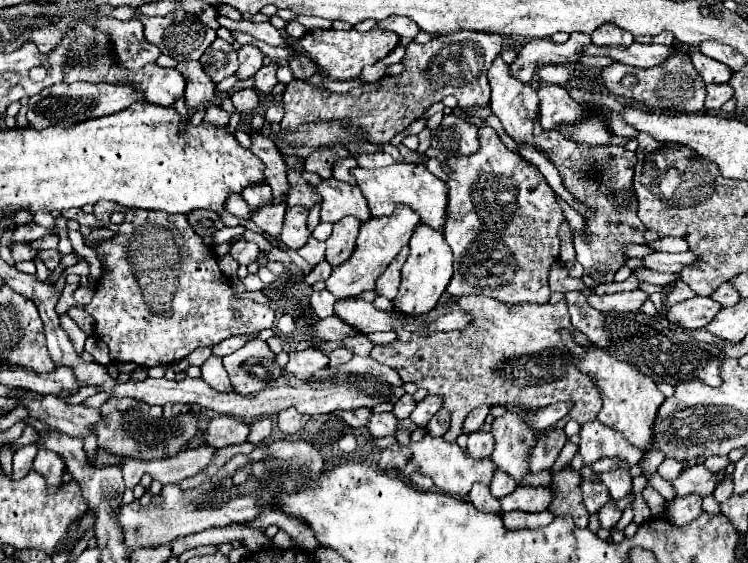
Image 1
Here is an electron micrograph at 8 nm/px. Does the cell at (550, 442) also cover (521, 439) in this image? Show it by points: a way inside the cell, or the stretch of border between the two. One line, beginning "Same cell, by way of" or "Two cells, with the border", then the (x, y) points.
Two cells, with the border (529, 473), (529, 467), (527, 465), (527, 455), (530, 453), (531, 447), (535, 445), (535, 438)

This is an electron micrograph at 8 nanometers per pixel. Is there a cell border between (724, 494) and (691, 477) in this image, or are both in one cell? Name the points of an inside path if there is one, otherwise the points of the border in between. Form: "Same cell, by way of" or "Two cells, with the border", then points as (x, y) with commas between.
Two cells, with the border (713, 496), (713, 493), (716, 491), (716, 488), (719, 485), (721, 485), (721, 483), (723, 483), (725, 479), (731, 479)

